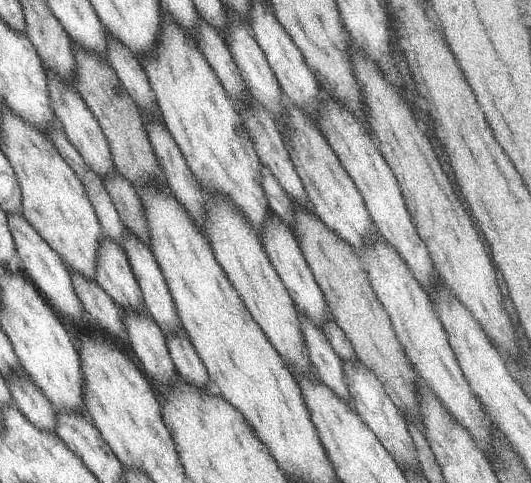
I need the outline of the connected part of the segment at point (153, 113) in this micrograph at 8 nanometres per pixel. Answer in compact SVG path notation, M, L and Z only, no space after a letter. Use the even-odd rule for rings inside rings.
M110 36L106 42L106 56L108 56L107 61L116 72L125 91L138 106L145 122L161 120L156 96L150 88L146 70L142 67L140 59L134 56L120 40Z

